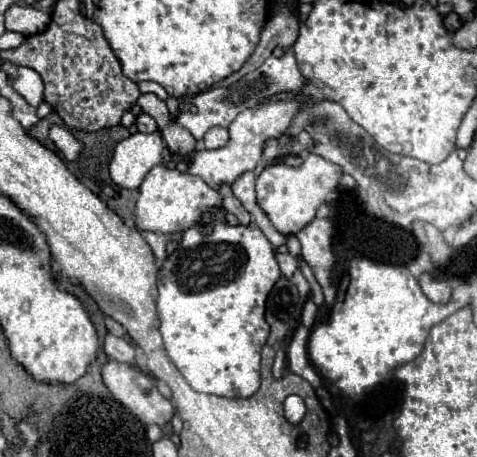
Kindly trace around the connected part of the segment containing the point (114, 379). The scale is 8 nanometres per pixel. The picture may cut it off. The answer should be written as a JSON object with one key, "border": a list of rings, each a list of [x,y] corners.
{"border":[[[110,360],[104,368],[102,368],[102,376],[104,376],[104,384],[106,388],[112,392],[112,396],[122,404],[126,406],[140,422],[144,424],[158,424],[158,426],[164,426],[172,420],[174,416],[174,406],[170,404],[170,400],[166,400],[164,396],[160,396],[160,392],[156,390],[156,382],[140,372],[140,370],[134,370],[134,366],[128,366],[128,364],[120,364],[116,360]]]}

